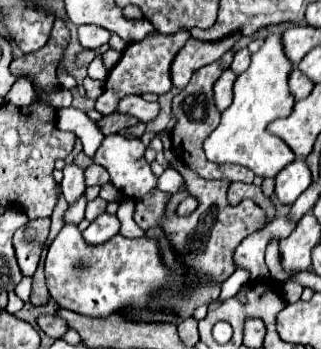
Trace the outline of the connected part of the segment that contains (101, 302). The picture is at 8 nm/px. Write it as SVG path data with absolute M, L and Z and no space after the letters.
M64 225L64 229L52 241L44 271L46 271L46 283L52 299L60 307L72 309L74 313L88 315L88 317L108 317L110 313L116 313L120 307L126 305L148 305L152 293L168 279L168 269L158 257L158 247L154 239L146 239L146 237L126 239L122 235L116 235L104 245L90 247L84 243L76 225Z

